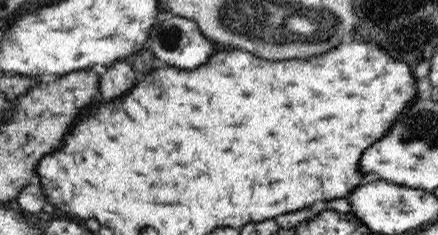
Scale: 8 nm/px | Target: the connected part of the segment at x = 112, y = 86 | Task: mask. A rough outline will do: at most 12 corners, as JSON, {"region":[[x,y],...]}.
{"region":[[126,60],[99,69],[100,94],[118,98],[136,84]]}

